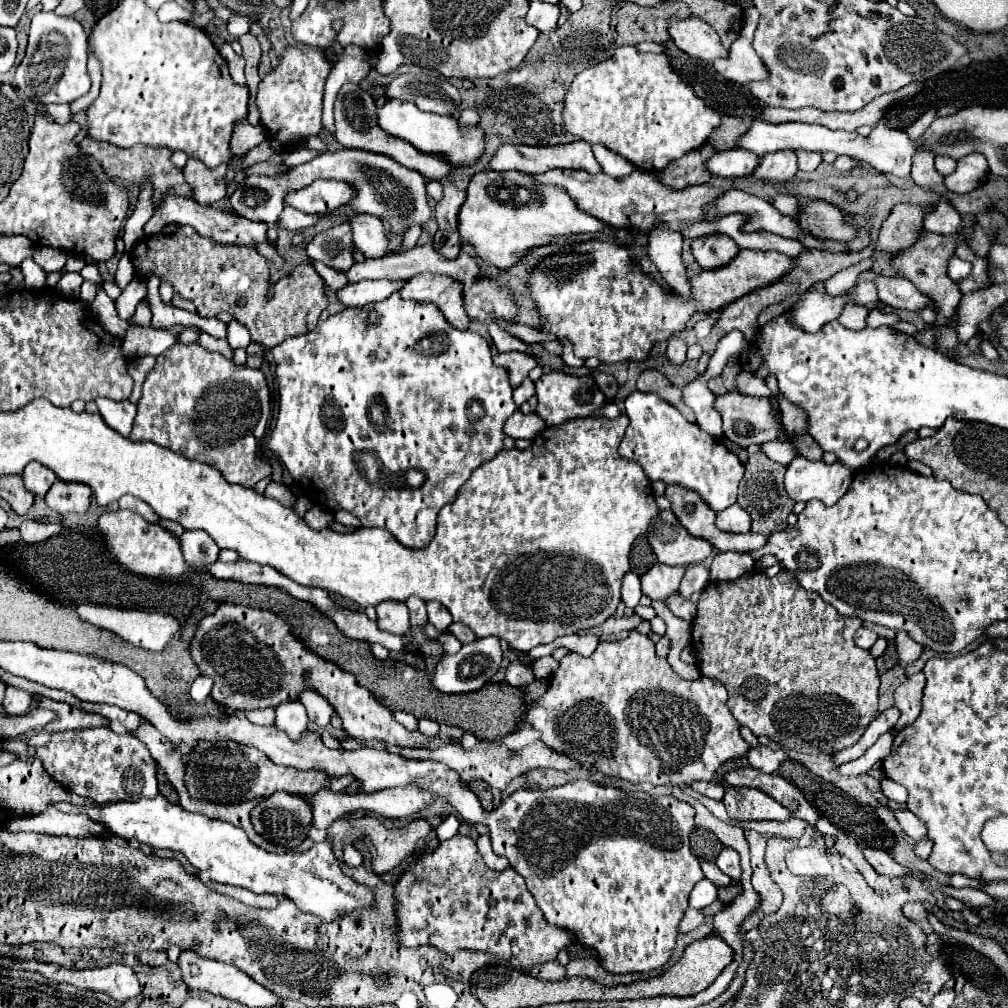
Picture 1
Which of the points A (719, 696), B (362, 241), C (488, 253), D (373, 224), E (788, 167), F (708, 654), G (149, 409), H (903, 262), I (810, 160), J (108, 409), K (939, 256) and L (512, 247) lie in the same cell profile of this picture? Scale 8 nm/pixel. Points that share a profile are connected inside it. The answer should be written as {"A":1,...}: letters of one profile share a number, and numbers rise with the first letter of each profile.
{"A":1,"B":2,"C":3,"D":2,"E":4,"F":5,"G":6,"H":7,"I":8,"J":9,"K":7,"L":3}

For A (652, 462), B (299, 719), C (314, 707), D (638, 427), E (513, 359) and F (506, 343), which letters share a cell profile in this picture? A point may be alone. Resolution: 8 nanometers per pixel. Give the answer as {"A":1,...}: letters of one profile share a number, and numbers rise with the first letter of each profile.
{"A":1,"B":2,"C":3,"D":1,"E":4,"F":5}

